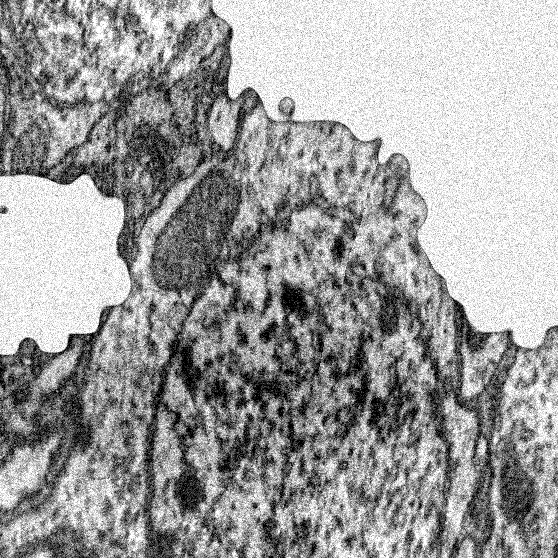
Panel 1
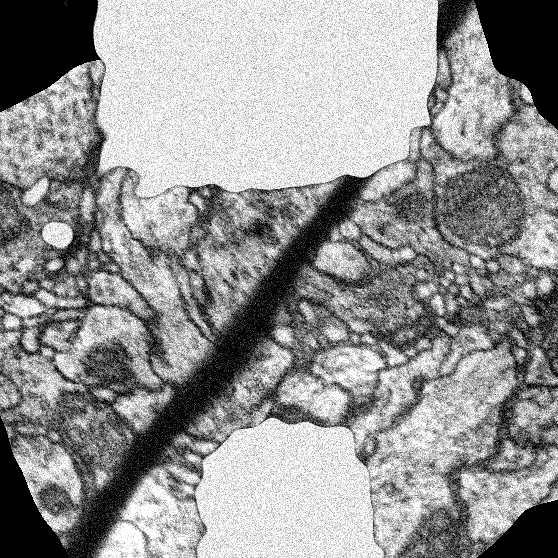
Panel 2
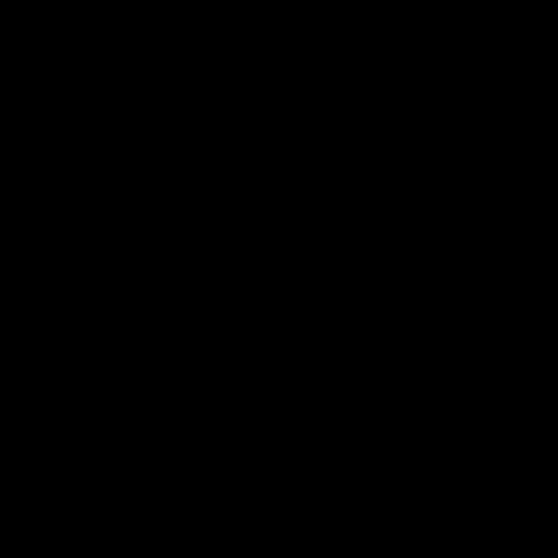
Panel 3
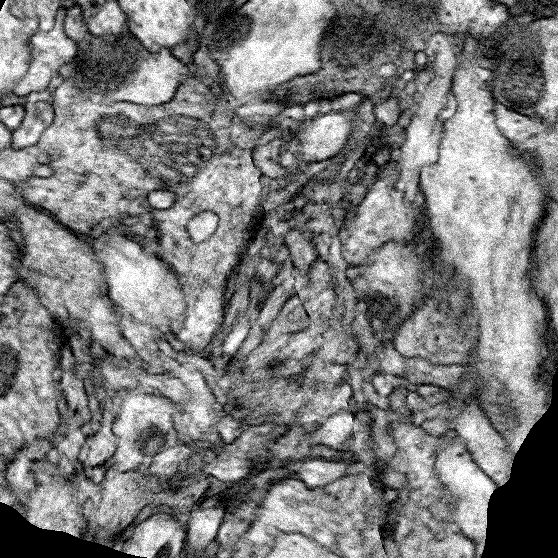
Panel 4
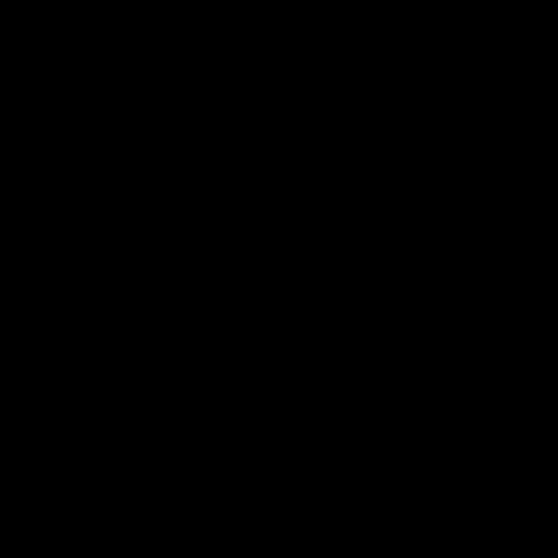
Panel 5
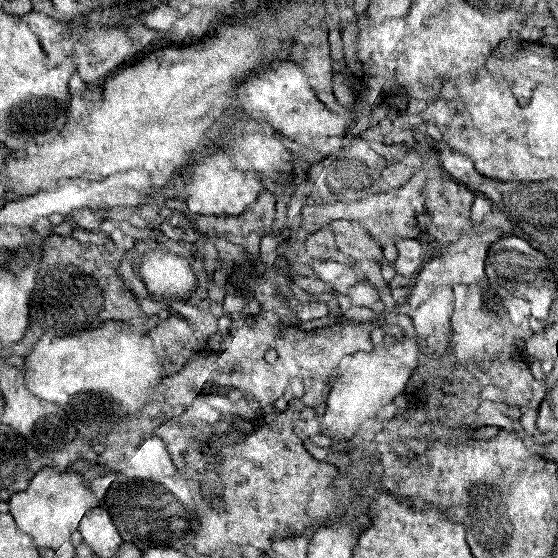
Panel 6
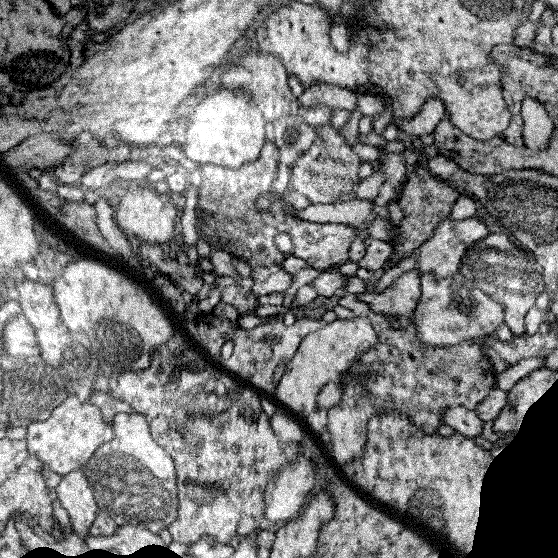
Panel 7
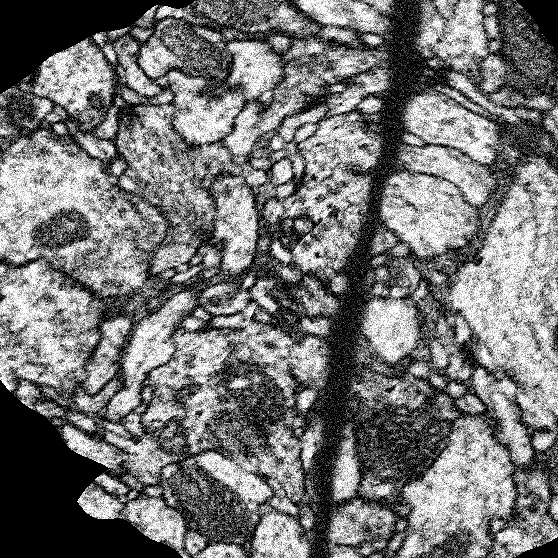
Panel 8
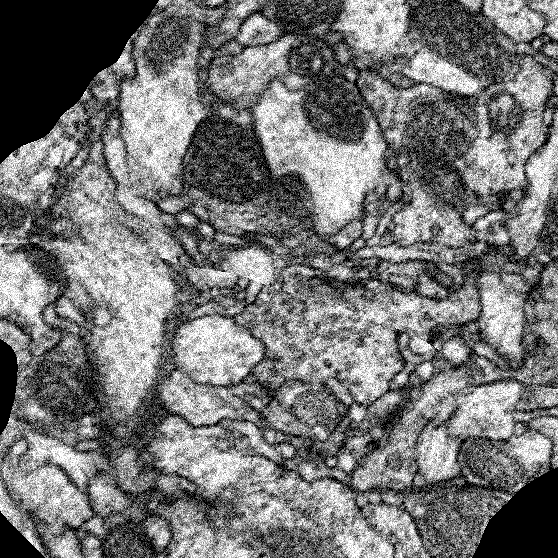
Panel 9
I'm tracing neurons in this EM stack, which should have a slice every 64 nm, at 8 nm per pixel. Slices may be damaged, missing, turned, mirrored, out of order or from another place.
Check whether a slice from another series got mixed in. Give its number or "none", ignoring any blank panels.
1

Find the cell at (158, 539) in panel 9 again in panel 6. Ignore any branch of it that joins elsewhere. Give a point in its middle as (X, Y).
(311, 50)

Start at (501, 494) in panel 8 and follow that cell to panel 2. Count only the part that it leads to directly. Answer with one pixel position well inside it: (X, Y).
(477, 101)

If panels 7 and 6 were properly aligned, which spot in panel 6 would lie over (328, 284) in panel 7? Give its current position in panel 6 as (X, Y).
(369, 293)

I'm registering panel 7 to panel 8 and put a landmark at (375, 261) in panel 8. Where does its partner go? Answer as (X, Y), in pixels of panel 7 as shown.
(193, 186)

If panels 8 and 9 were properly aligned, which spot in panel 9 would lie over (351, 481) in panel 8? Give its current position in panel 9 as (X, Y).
(257, 116)

